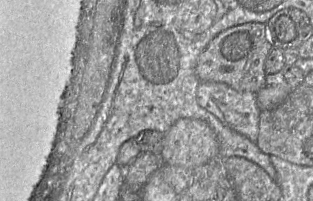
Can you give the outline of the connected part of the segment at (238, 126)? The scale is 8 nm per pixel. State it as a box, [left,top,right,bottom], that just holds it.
[197,81,261,143]

